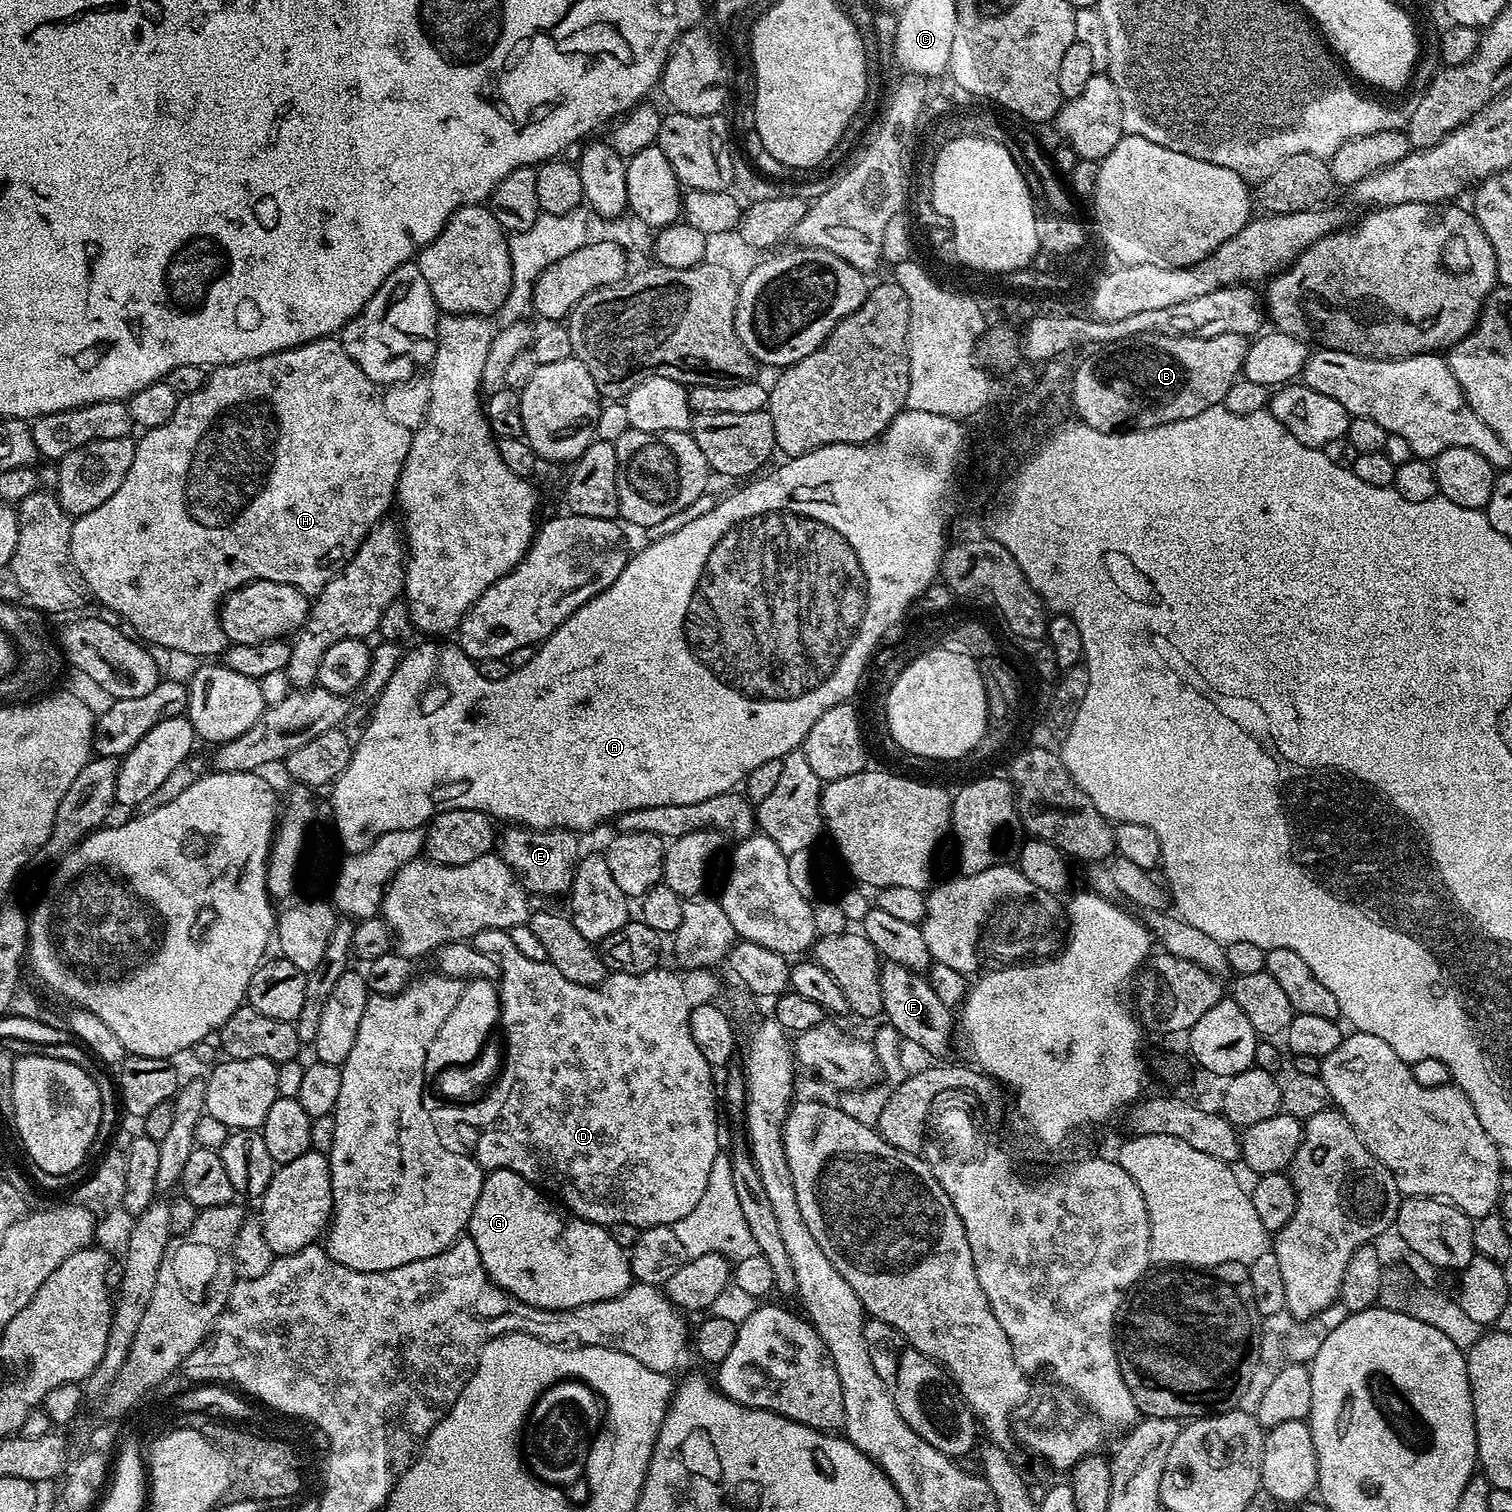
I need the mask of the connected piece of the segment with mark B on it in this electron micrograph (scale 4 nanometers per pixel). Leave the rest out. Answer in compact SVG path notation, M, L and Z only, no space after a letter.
M1146 333L1136 337L1130 337L1128 340L1122 340L1111 346L1105 347L1103 350L1096 350L1085 355L1078 366L1077 370L1070 379L1070 388L1072 386L1072 408L1077 412L1079 423L1090 426L1099 432L1122 432L1125 430L1139 430L1141 428L1157 428L1163 424L1170 422L1178 422L1182 418L1194 418L1198 414L1202 414L1202 410L1210 410L1216 404L1223 404L1226 394L1230 391L1233 384L1241 379L1244 371L1244 363L1246 362L1246 350L1248 349L1249 337L1242 334L1221 334L1212 338L1196 337L1196 336L1167 336L1160 333Z

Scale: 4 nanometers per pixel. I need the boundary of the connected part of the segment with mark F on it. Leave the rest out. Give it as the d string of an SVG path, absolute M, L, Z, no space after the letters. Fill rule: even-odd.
M884 960L880 966L883 1015L907 1043L909 1040L917 1044L922 1051L932 1056L944 1056L952 1040L954 1044L954 1012L948 1009L946 1001L940 1000L935 986L928 978L914 970L906 970L906 966L898 966L898 962Z

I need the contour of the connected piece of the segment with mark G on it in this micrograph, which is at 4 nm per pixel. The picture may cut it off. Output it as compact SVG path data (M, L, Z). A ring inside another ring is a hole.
M494 1168L485 1175L482 1194L478 1194L478 1202L468 1220L466 1232L472 1237L474 1246L478 1246L488 1279L514 1299L535 1308L549 1308L551 1312L621 1296L634 1282L625 1249L624 1252L620 1249L619 1242L608 1233L611 1231L605 1225L591 1224L579 1216L565 1214L551 1202L537 1185L514 1174L514 1170Z

